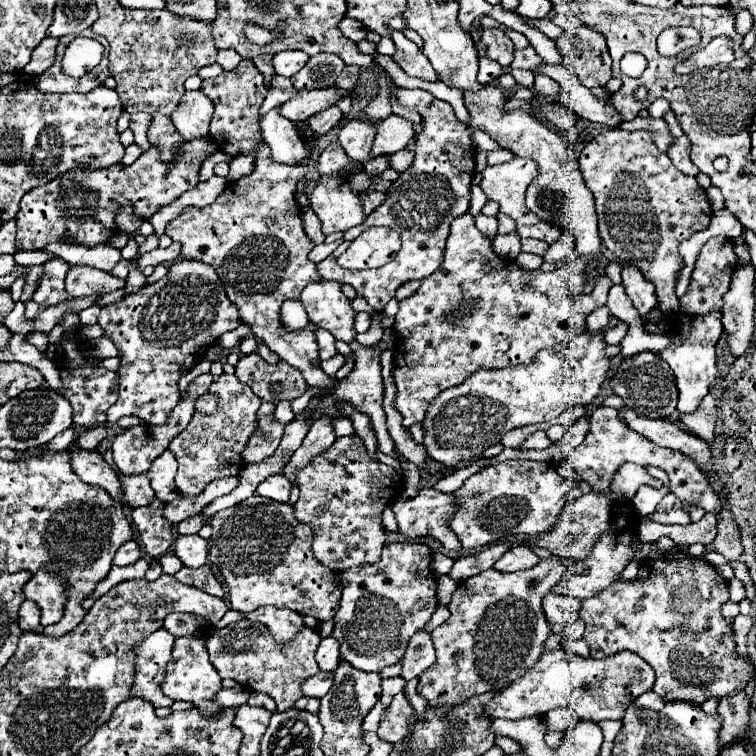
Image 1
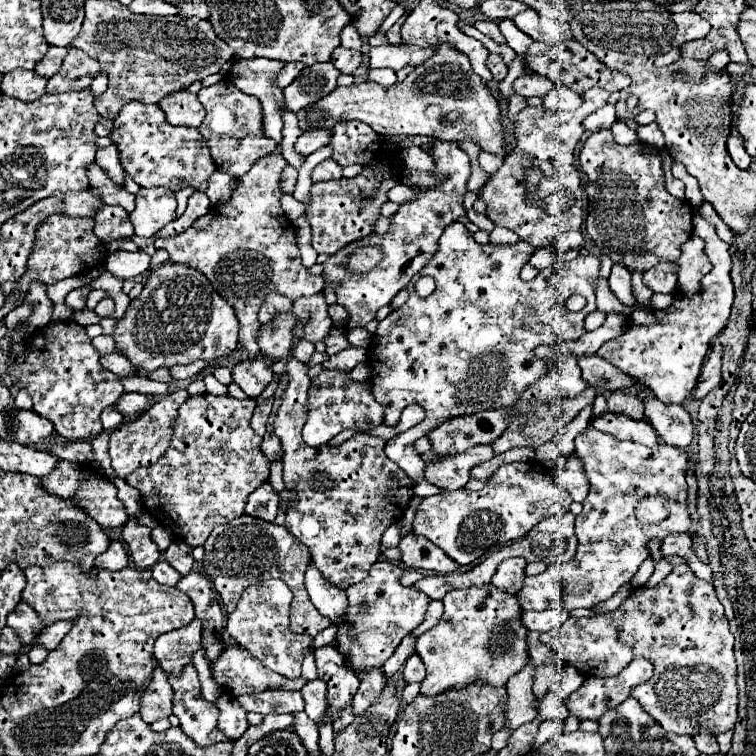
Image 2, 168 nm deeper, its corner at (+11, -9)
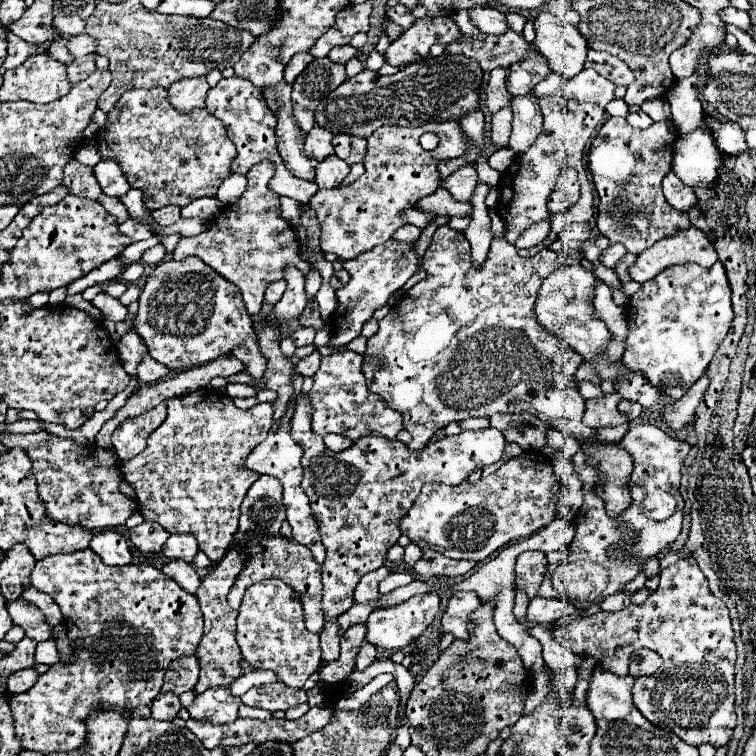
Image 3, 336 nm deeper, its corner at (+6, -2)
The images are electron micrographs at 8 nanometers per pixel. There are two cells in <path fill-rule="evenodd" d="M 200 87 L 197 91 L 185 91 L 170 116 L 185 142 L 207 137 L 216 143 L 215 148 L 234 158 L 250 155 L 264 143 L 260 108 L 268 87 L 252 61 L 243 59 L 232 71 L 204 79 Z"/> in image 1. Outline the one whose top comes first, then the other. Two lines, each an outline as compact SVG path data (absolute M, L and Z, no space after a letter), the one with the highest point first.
M243 59L232 71L223 71L218 77L204 79L200 87L214 106L207 138L216 143L215 148L236 158L250 155L264 143L260 129L260 108L268 87L252 61Z
M201 90L185 91L170 116L185 142L206 138L214 112L211 99Z

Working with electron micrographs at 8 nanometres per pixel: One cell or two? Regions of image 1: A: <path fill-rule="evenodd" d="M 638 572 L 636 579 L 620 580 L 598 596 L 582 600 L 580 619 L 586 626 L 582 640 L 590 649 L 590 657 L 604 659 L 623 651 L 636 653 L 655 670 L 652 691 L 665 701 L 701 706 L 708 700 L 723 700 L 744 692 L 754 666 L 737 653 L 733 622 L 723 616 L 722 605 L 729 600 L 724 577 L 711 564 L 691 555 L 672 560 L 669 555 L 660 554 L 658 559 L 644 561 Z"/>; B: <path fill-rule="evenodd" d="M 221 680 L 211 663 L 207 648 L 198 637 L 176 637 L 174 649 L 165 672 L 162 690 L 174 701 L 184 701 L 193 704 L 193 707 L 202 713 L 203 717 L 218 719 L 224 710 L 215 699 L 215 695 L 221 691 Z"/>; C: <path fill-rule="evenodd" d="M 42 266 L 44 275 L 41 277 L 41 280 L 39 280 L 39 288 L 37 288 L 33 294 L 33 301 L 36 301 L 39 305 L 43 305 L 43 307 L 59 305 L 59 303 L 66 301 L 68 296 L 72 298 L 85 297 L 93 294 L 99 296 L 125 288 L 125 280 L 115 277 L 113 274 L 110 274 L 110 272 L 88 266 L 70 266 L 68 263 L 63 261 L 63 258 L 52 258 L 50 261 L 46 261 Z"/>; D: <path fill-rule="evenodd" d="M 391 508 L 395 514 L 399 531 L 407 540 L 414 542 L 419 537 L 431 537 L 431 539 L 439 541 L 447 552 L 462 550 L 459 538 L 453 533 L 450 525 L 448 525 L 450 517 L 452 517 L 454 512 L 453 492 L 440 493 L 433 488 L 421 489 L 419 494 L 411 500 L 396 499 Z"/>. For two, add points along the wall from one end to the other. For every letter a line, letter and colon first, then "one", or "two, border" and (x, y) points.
A: one
B: one
C: two, border (70, 266), (65, 275), (65, 289), (68, 295)
D: one

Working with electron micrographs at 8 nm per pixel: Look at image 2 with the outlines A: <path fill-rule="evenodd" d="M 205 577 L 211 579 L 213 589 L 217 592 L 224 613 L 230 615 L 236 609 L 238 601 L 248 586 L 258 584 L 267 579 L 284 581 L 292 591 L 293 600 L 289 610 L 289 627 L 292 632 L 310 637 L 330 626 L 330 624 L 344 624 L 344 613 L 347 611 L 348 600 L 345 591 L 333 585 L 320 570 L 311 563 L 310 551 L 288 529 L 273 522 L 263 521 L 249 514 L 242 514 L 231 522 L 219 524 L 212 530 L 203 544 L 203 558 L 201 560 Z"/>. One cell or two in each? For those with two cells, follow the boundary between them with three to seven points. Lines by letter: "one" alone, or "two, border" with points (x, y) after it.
A: two, border (311, 563), (304, 573), (305, 590), (311, 603), (333, 622)

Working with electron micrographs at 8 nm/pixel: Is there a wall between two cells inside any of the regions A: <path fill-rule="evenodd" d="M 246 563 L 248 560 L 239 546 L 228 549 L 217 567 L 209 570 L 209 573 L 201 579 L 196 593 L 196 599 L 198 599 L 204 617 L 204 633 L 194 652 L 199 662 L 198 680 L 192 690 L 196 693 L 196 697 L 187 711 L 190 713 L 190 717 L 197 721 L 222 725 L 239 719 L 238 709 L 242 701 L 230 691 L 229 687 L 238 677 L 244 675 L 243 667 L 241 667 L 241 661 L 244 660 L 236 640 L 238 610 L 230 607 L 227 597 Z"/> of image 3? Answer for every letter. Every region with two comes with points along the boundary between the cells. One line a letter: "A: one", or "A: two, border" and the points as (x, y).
A: two, border (228, 688), (226, 686), (212, 686), (196, 694)

